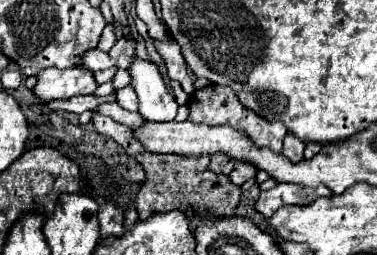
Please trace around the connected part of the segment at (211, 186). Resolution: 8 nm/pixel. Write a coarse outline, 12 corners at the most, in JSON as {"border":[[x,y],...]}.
{"border":[[92,112],[146,170],[140,218],[182,210],[232,216],[240,188],[208,170],[210,156],[148,152],[128,126]]}

